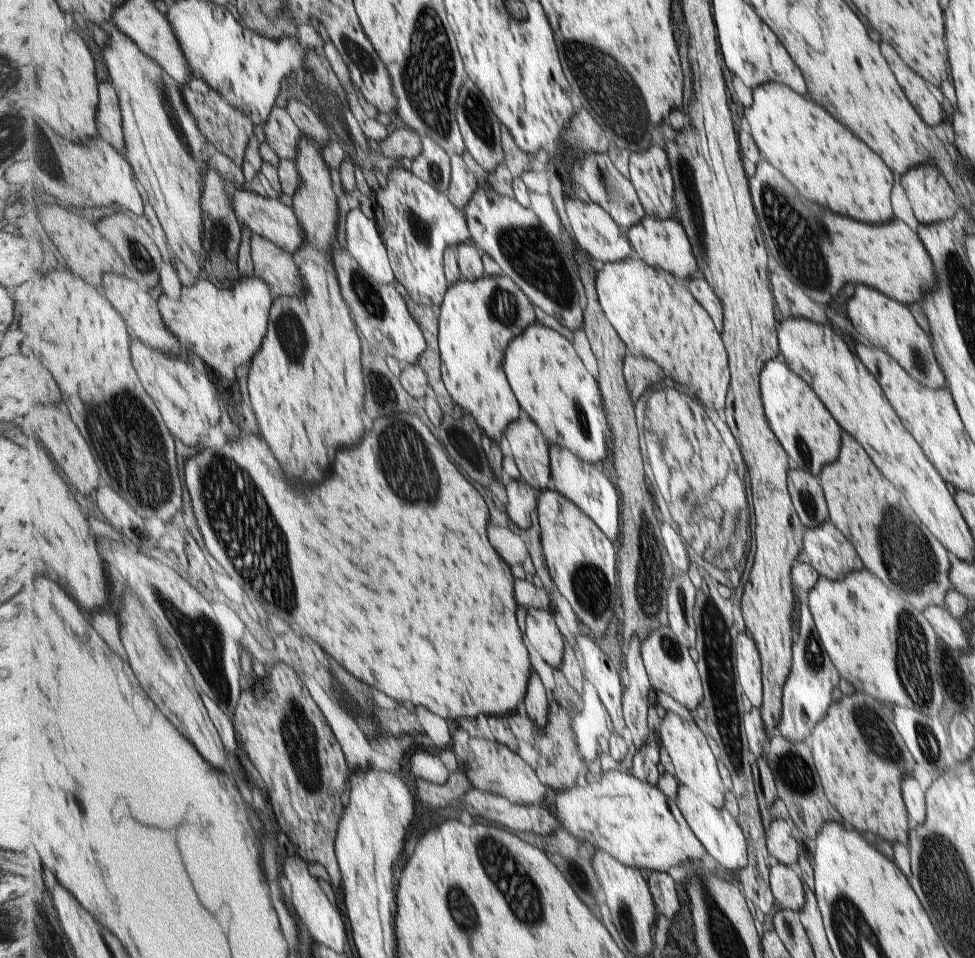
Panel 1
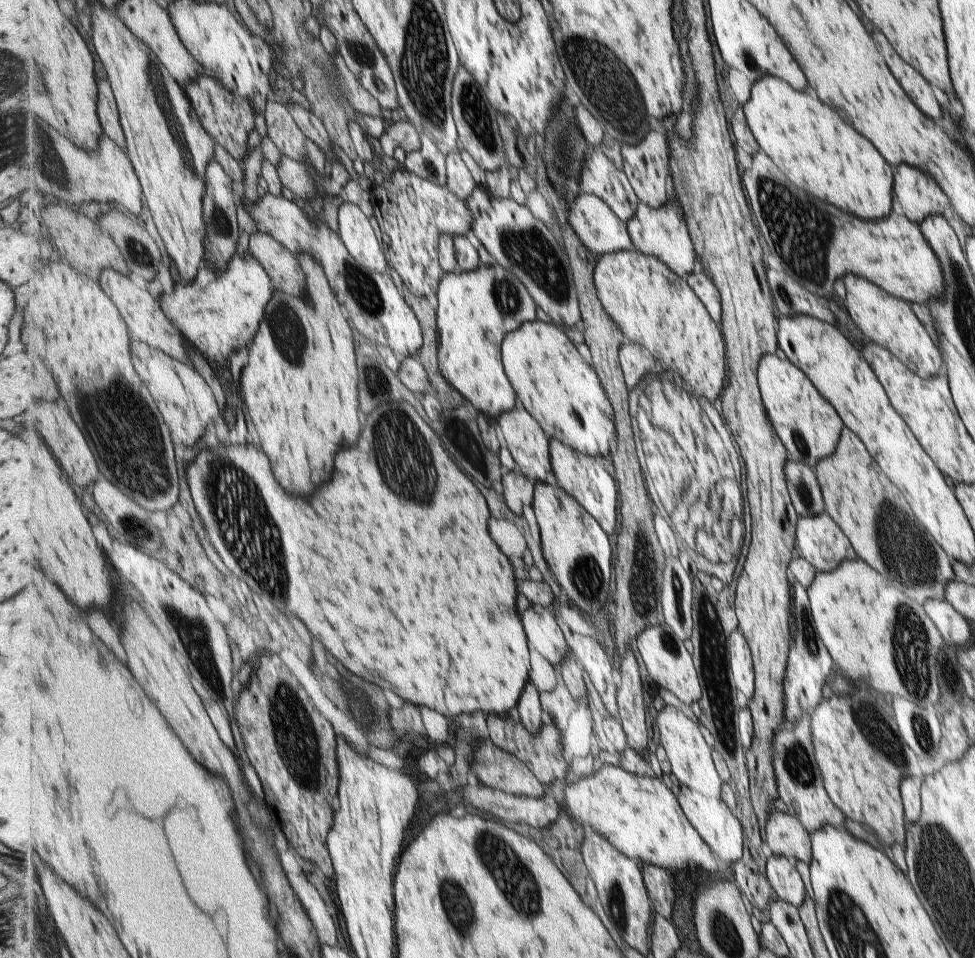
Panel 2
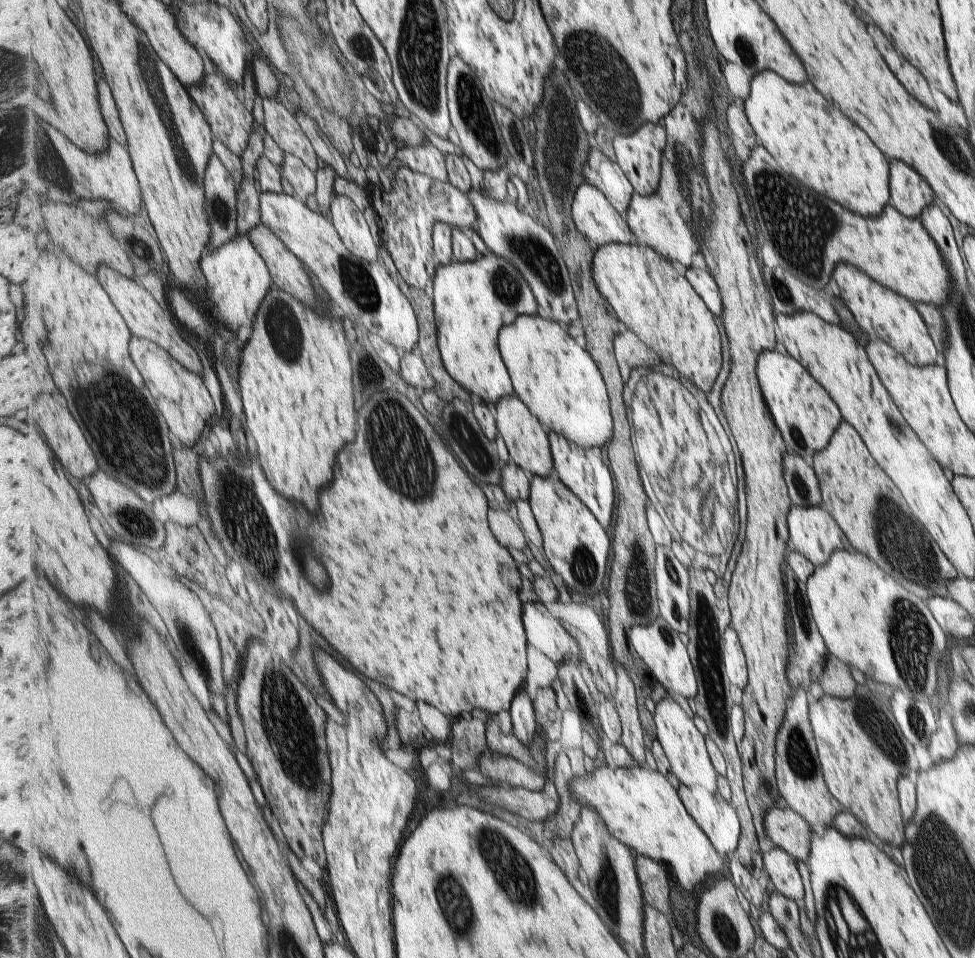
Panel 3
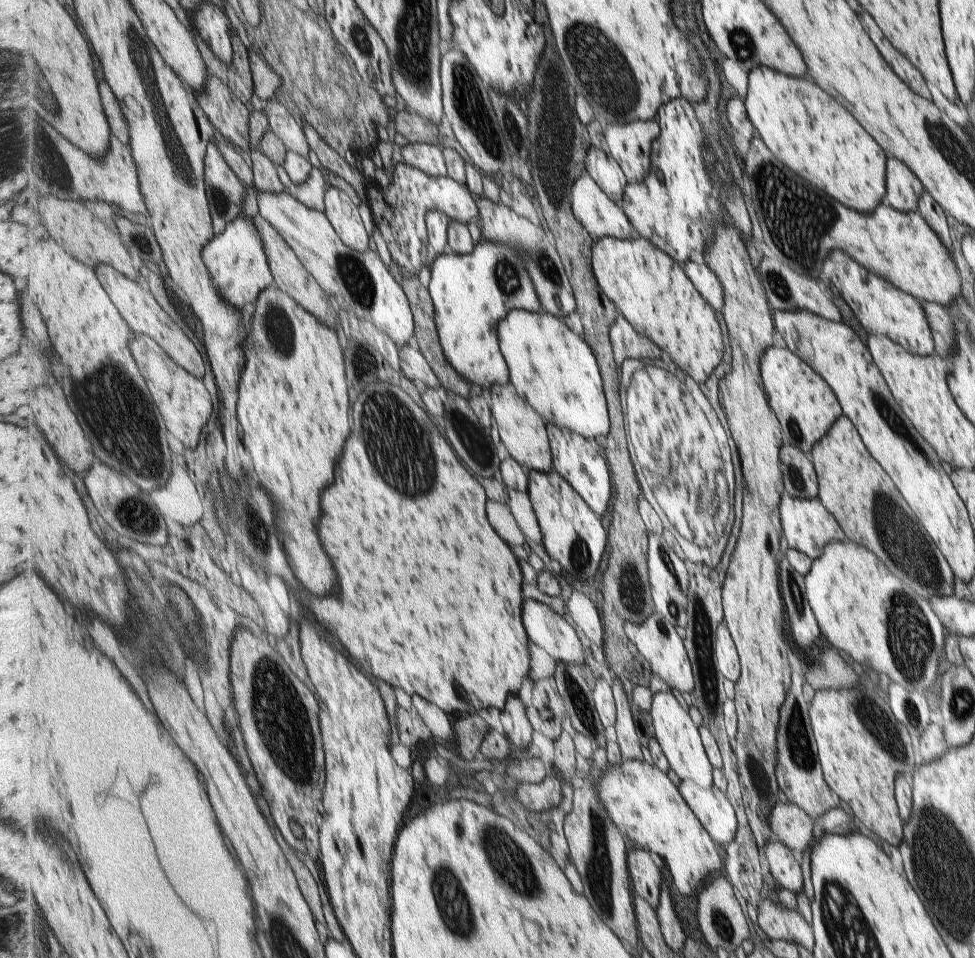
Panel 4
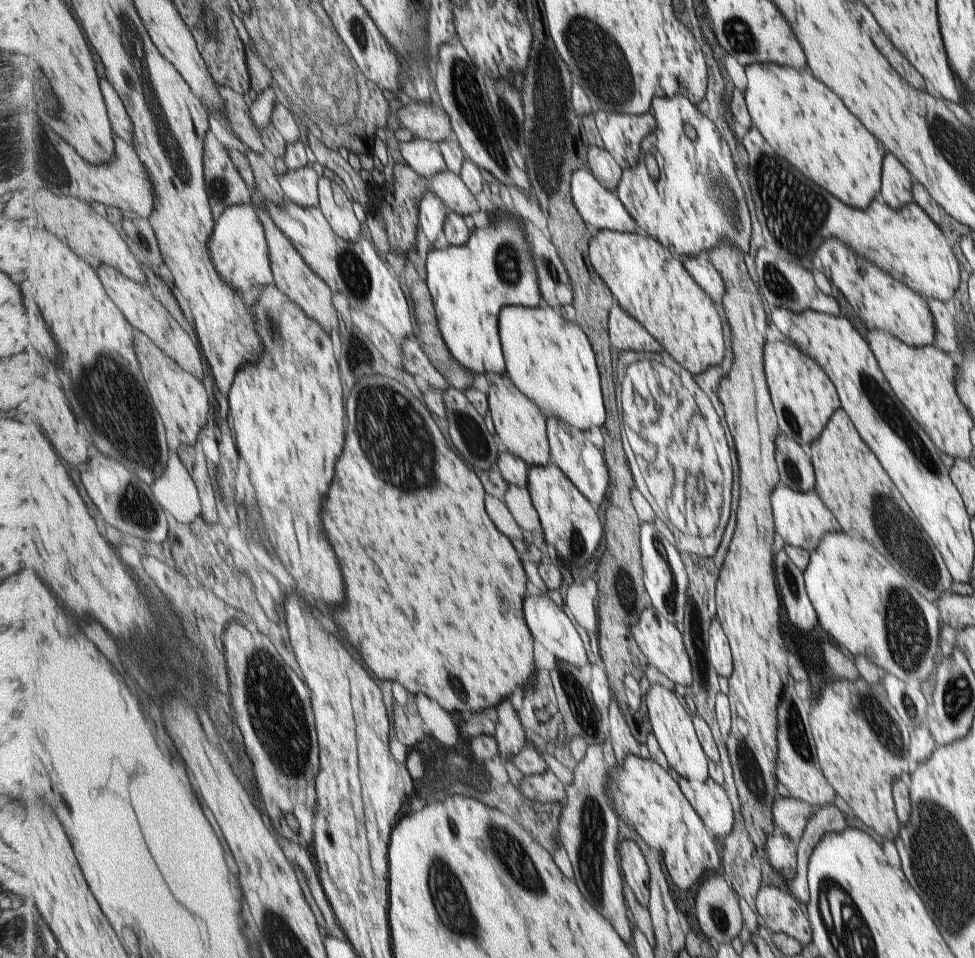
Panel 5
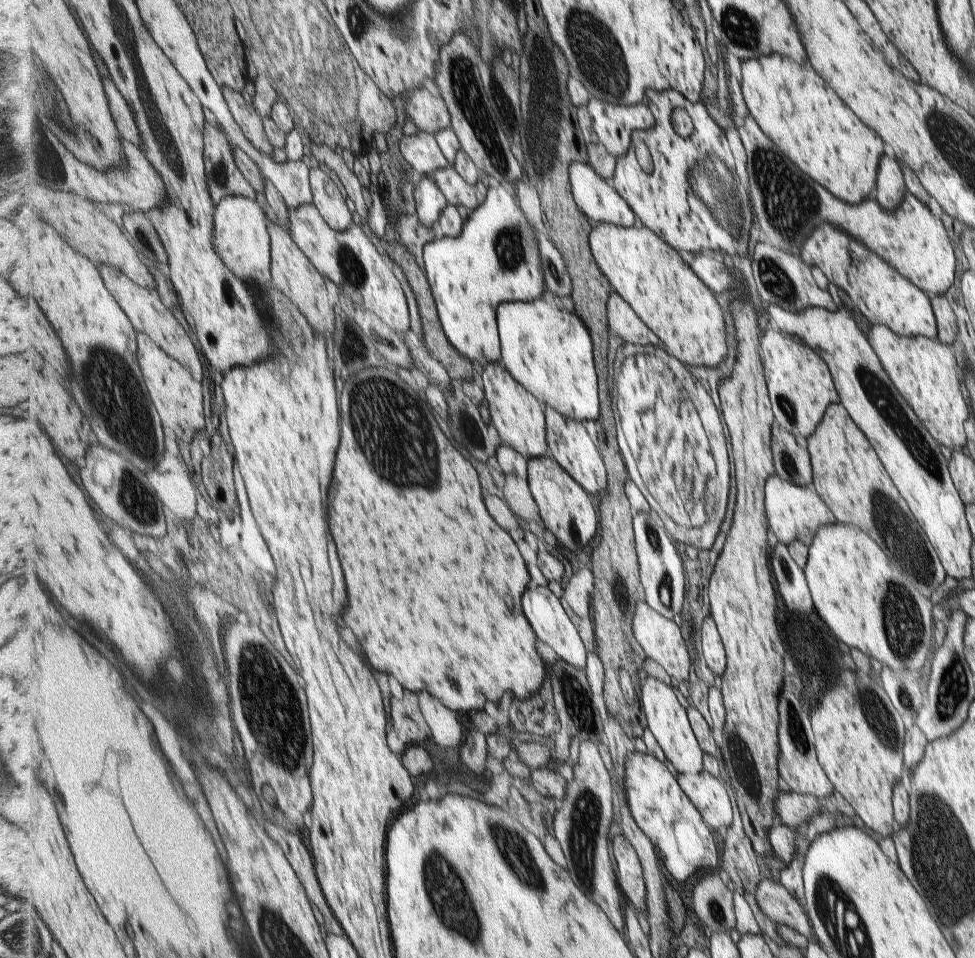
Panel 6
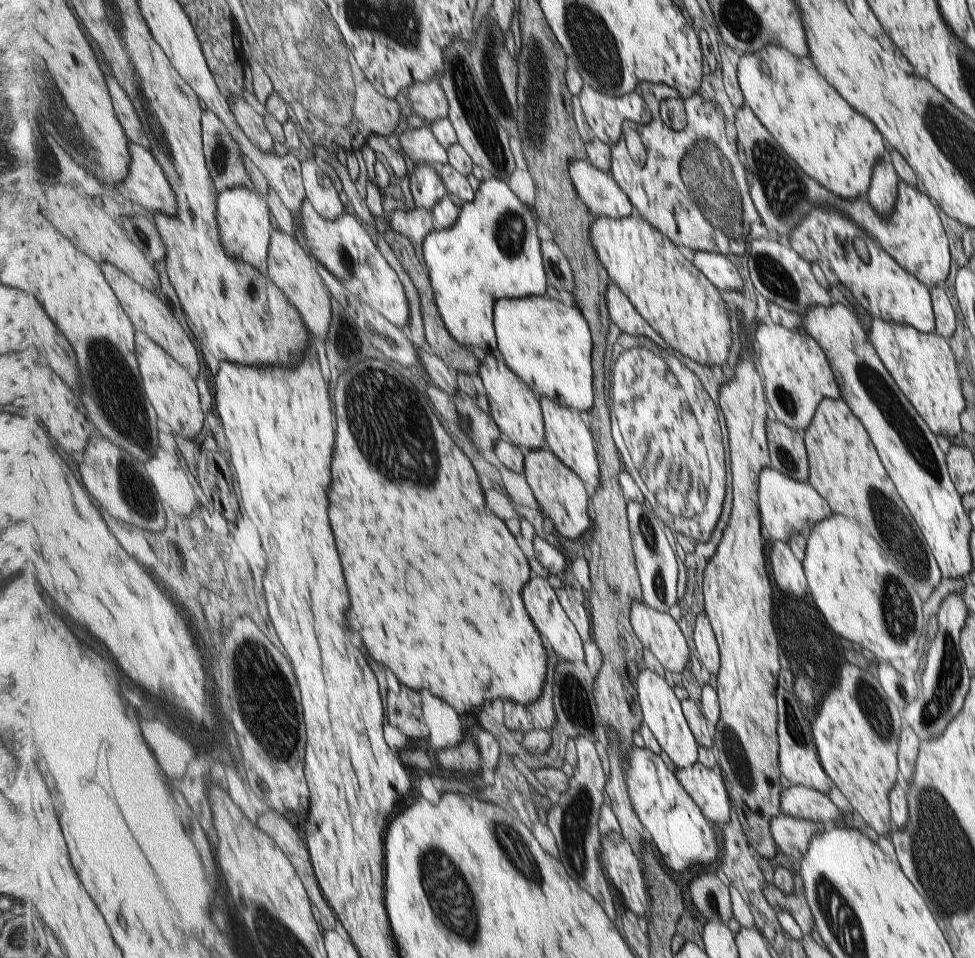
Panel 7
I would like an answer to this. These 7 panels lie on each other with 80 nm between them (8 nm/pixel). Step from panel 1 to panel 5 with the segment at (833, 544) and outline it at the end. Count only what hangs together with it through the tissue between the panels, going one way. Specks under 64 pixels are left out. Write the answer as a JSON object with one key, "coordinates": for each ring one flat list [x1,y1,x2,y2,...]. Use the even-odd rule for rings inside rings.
{"coordinates":[[778,483,773,488,771,504,772,516,776,522,776,532,781,545,789,544,796,548,803,548,809,553,813,548,817,548,817,544,825,532,840,532,835,518,827,511,814,490,795,492,791,488,786,488,782,483]]}

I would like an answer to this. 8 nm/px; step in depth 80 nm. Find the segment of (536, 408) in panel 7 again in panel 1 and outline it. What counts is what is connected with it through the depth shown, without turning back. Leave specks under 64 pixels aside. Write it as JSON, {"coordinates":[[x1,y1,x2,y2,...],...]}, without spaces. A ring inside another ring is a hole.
{"coordinates":[[523,408,519,420,509,424,505,436,521,479,540,492,548,489,556,491,548,438]]}

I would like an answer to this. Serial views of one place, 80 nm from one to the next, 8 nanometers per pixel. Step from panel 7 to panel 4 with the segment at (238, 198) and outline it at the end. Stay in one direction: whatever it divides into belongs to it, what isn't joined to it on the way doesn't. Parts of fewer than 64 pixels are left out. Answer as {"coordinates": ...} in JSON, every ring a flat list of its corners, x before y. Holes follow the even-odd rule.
{"coordinates":[[243,214,226,226,225,232,214,237,204,248,203,255,220,295,239,311,247,305,255,305,260,295,275,284,264,240,256,229,254,220,247,219]]}

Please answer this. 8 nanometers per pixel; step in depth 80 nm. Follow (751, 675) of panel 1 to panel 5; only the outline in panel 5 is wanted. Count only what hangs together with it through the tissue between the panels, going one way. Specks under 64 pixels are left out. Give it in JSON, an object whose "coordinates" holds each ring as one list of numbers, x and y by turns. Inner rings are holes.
{"coordinates":[[713,620,709,624,707,634,709,634,709,638,705,641,705,658,716,674,727,679,733,670,731,652,729,652,727,638,717,620]]}

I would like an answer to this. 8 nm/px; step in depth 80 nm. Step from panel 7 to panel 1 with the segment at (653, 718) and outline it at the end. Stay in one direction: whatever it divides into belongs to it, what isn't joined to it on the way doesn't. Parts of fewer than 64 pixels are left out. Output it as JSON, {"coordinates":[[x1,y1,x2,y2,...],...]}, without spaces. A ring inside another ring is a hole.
{"coordinates":[[666,712,666,715,660,721,660,739,662,747,667,748,671,760,676,768,676,778,679,784,685,784,695,795,706,798,715,806,715,808,723,807,723,794,727,788,723,788,721,778,717,774,717,766,715,766,715,758,707,746,705,736,701,734,701,730,697,728,691,720,685,720,677,714]]}

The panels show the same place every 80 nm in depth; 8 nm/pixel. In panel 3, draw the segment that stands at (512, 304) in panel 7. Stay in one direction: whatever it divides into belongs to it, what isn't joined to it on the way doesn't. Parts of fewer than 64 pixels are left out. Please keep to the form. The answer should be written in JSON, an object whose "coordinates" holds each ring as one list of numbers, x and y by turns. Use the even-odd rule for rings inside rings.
{"coordinates":[[537,314,523,315,500,332,500,351,512,376,517,396,535,413,549,434,556,432,583,448,603,448,614,434,614,416,608,385,592,353,585,352,562,323]]}

